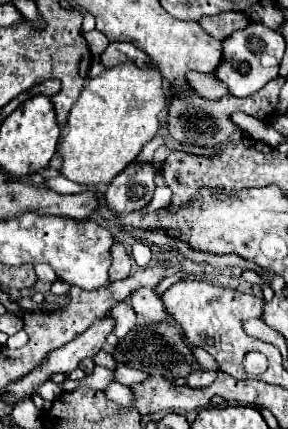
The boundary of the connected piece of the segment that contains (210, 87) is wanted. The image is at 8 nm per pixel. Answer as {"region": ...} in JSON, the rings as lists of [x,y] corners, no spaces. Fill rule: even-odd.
{"region":[[[190,71],[186,77],[200,95],[204,96],[205,93],[208,100],[216,101],[229,93],[227,86],[213,76]]]}

